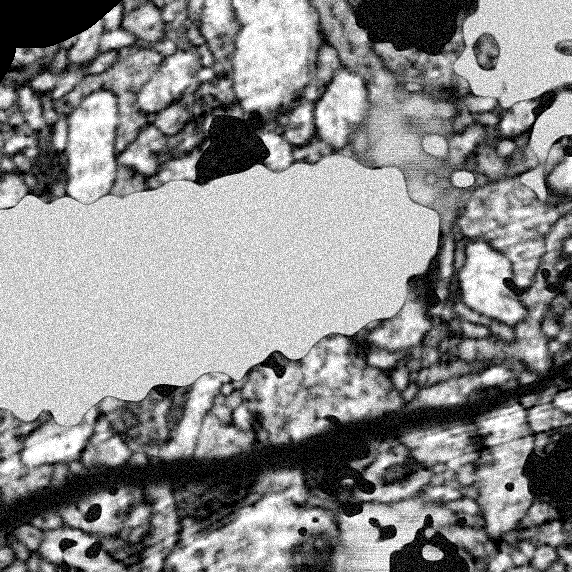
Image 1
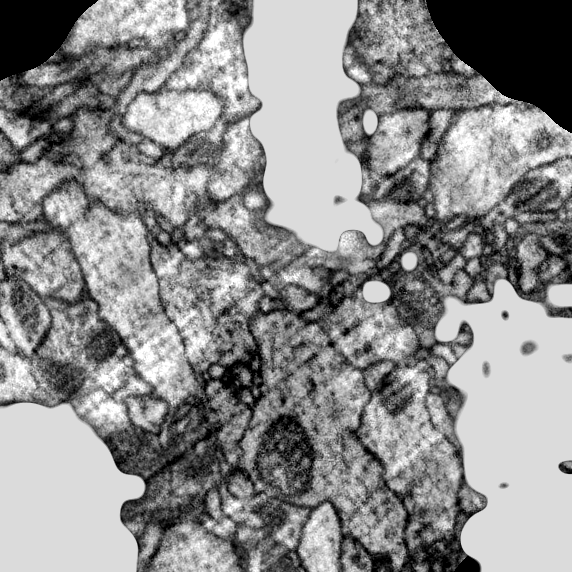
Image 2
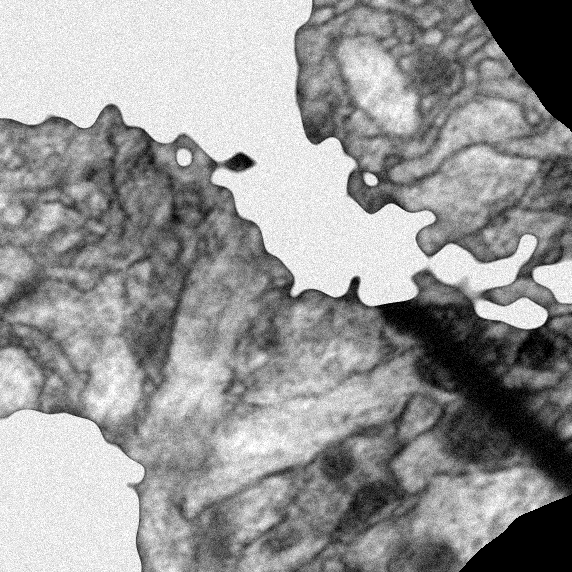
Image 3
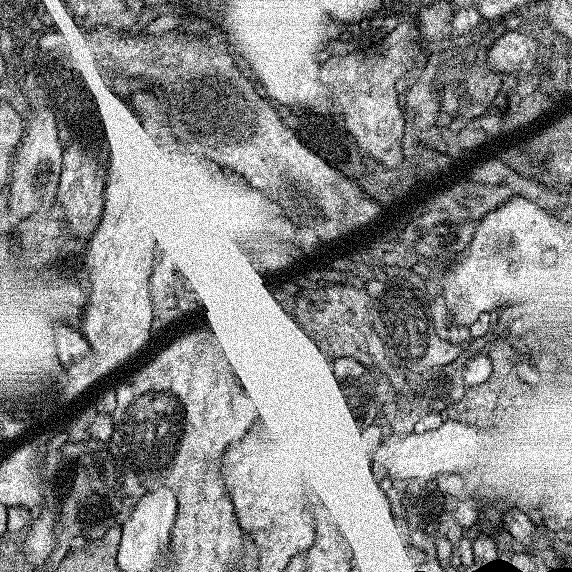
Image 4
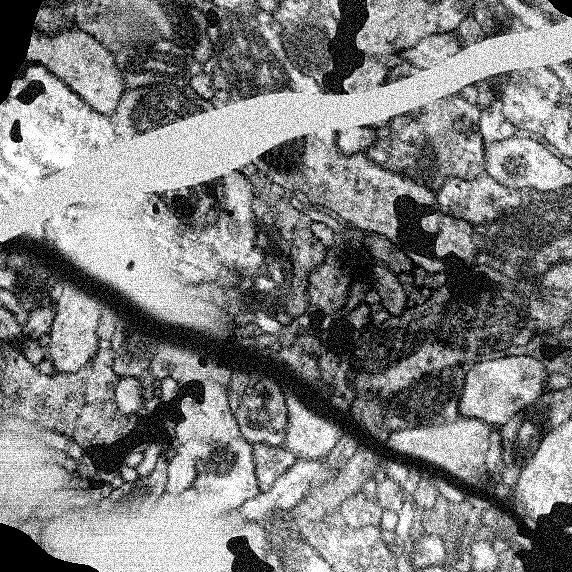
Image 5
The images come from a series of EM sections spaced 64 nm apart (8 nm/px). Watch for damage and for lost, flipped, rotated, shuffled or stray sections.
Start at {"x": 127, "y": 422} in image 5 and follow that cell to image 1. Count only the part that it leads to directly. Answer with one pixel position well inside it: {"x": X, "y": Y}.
{"x": 132, "y": 68}

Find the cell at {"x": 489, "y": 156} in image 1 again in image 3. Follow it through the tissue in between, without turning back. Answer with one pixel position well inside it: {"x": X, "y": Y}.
{"x": 57, "y": 245}

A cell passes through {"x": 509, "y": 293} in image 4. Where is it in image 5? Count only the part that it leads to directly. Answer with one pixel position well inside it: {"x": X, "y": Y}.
{"x": 210, "y": 458}

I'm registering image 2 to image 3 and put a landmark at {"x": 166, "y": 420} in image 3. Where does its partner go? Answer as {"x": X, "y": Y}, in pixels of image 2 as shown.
{"x": 128, "y": 174}

